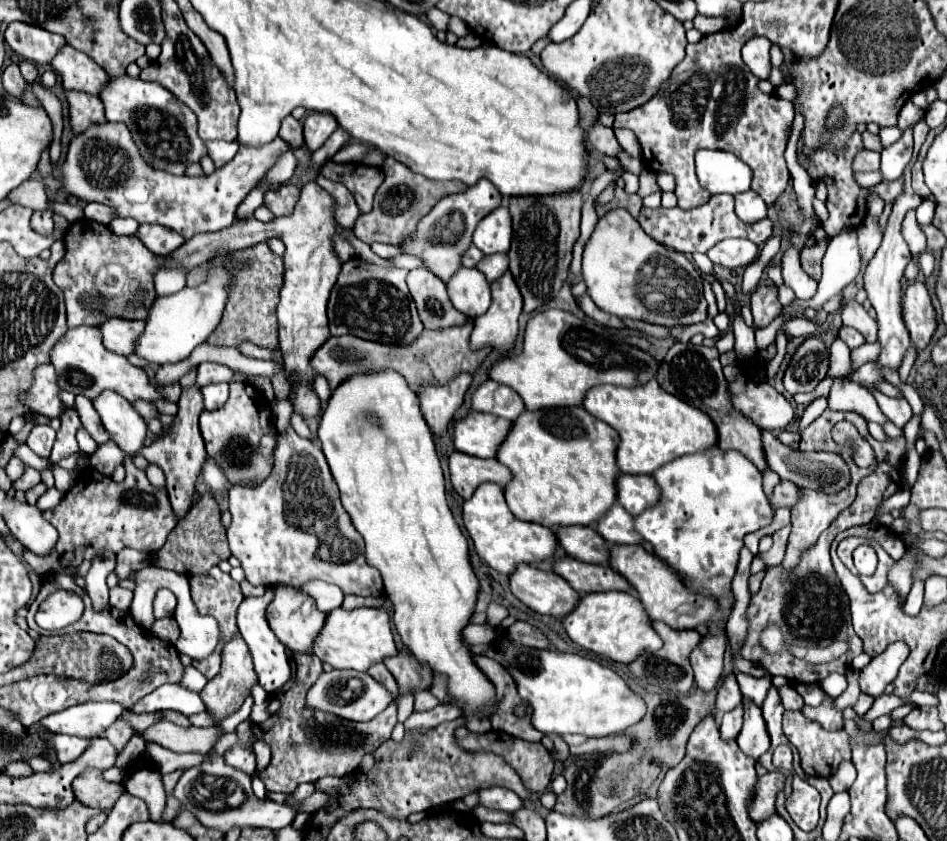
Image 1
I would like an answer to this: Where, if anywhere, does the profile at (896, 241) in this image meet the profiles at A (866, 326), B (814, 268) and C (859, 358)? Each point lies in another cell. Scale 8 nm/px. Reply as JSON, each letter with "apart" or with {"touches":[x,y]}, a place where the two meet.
{"A":{"touches":[877,329]},"B":"apart","C":{"touches":[874,358]}}

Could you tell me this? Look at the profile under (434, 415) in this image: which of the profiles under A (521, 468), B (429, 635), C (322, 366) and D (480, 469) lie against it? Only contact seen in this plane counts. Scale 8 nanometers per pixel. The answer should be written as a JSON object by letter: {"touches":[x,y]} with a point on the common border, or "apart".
{"A":"apart","B":{"touches":[423,417]},"C":{"touches":[445,383]},"D":"apart"}

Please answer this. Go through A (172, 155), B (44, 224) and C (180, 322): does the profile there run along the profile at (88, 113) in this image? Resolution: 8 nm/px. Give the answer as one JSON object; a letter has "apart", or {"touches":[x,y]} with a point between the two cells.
{"A":{"touches":[103,108]},"B":"apart","C":"apart"}

